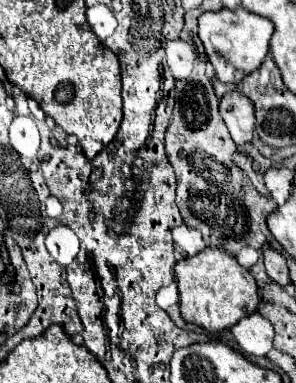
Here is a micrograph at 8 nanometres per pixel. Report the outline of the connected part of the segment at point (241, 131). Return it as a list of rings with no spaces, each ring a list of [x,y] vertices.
[[[240,91],[226,93],[220,99],[220,115],[236,145],[244,145],[252,141],[256,117],[254,117],[252,101],[244,93]]]

